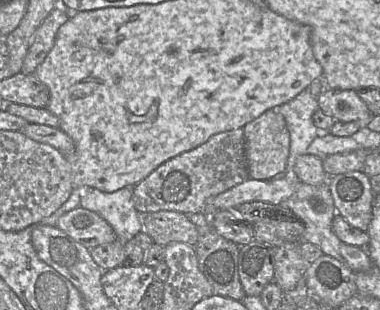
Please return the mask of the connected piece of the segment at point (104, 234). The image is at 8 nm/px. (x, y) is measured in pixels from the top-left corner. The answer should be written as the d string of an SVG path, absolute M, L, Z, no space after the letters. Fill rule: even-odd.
M81 206L64 213L58 219L56 227L87 249L117 239L114 230L105 219L96 212Z

